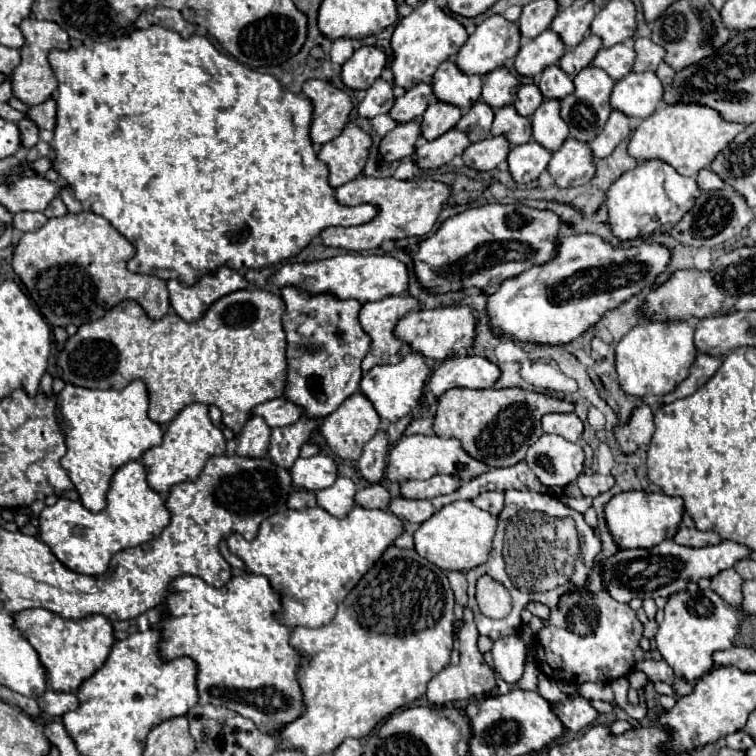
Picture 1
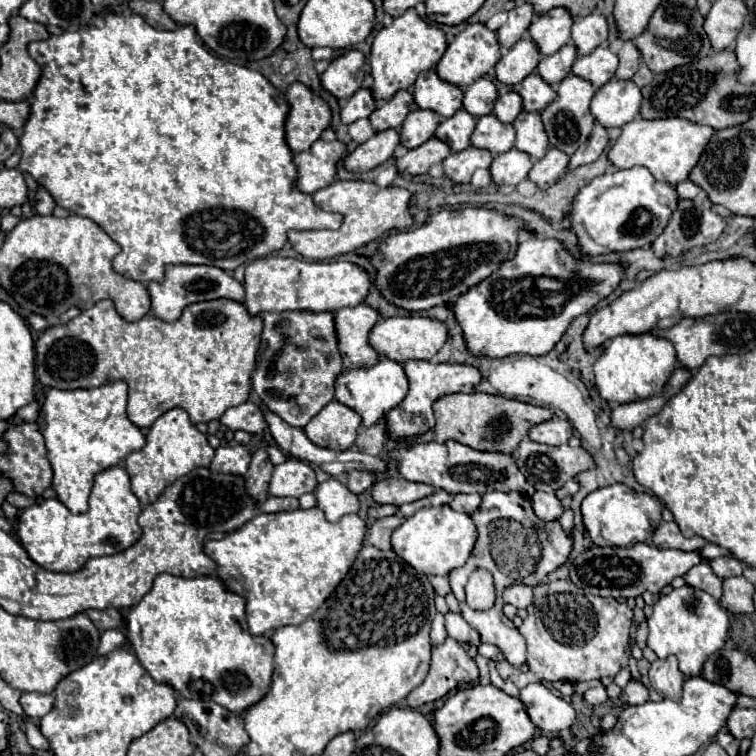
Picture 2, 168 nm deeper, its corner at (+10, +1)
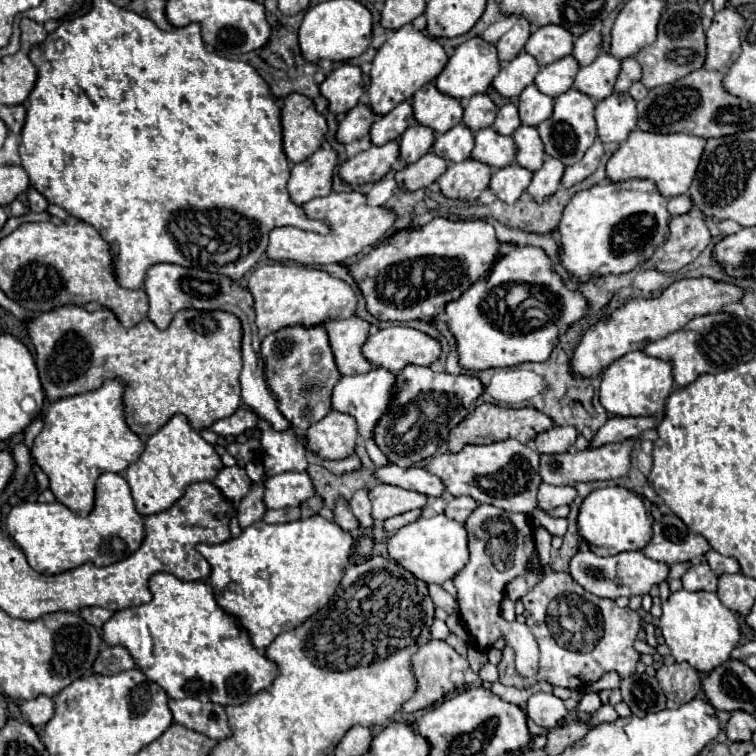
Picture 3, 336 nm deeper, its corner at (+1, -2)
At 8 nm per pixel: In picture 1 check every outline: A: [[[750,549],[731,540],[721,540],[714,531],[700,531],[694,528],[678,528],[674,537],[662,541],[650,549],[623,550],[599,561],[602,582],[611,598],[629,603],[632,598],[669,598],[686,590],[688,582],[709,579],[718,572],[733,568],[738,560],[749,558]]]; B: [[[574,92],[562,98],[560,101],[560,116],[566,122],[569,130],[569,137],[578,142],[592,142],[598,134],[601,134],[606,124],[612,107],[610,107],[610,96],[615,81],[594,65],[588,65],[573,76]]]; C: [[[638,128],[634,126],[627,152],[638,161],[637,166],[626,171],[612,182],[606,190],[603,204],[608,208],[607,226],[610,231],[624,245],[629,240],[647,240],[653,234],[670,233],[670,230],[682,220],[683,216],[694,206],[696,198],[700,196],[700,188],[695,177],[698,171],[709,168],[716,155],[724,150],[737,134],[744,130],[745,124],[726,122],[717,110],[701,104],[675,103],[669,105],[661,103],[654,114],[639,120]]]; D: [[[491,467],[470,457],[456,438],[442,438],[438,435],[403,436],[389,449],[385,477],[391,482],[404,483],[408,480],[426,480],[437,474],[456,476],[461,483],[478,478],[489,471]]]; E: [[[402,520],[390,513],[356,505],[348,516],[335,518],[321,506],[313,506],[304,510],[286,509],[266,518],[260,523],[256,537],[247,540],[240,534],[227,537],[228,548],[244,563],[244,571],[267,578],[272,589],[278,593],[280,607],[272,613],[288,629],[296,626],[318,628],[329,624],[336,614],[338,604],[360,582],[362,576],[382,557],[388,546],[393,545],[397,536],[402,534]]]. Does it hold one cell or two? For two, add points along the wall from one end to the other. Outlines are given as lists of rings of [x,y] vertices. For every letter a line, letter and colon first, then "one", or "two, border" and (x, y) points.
A: two, border (670, 539), (689, 547), (701, 547), (721, 541)
B: one
C: two, border (638, 162), (647, 159), (661, 159), (679, 173), (694, 177)
D: one
E: one

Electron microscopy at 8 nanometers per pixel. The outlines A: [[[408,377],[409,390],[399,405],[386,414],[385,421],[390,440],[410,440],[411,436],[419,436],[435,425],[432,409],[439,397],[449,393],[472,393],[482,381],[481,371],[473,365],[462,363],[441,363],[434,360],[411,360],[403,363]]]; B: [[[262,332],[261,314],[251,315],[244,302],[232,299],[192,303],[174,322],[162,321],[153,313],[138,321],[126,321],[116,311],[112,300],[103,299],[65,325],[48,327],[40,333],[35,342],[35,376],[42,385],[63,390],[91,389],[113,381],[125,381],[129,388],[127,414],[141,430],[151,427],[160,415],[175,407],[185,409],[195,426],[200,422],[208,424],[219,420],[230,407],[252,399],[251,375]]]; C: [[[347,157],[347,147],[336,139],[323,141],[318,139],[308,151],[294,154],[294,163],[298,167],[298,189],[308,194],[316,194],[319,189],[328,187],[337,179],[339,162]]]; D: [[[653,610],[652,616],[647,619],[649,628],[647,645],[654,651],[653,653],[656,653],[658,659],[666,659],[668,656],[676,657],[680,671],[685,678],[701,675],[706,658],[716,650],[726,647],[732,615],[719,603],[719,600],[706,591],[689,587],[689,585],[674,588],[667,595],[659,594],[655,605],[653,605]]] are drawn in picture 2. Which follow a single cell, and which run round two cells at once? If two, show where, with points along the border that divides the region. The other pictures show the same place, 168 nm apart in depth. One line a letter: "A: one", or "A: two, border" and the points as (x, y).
A: one
B: one
C: one
D: one

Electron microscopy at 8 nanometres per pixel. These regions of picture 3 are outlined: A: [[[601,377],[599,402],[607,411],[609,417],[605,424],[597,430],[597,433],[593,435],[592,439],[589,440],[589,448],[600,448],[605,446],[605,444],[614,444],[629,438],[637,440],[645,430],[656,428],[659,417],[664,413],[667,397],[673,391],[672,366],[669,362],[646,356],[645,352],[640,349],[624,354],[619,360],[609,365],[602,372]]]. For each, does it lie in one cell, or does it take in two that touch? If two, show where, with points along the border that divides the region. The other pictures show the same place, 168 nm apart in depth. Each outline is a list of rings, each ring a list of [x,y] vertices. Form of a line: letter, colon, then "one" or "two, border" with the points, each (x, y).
A: two, border (609, 416), (611, 414), (619, 416), (652, 415), (658, 418)

